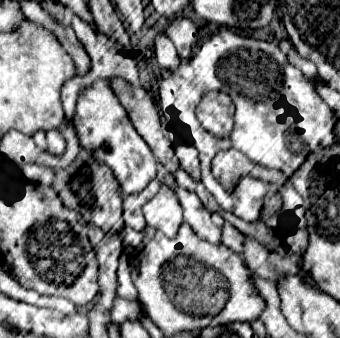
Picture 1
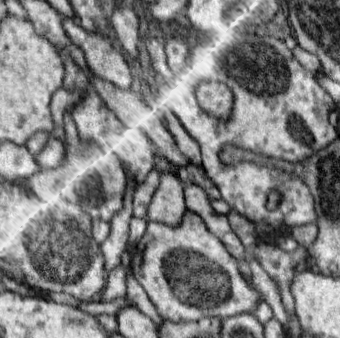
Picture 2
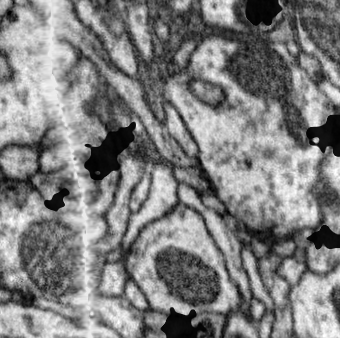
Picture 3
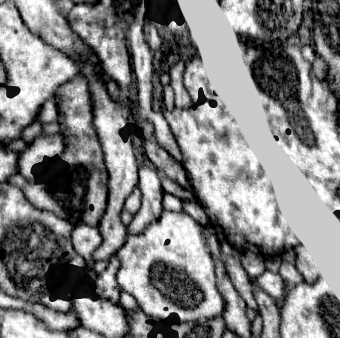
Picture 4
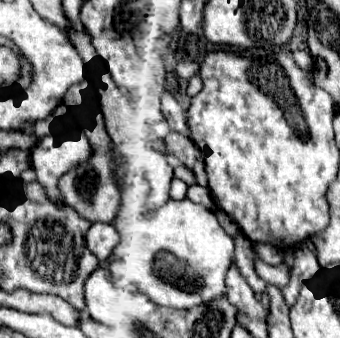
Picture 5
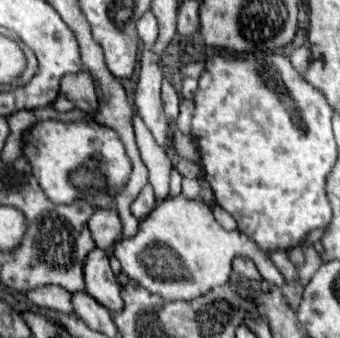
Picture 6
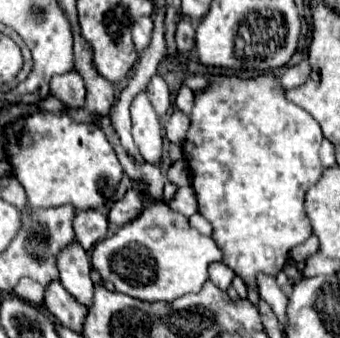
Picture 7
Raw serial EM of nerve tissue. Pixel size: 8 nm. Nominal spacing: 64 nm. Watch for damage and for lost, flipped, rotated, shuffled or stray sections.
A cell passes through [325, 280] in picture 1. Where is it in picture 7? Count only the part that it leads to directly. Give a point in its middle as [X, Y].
[334, 205]

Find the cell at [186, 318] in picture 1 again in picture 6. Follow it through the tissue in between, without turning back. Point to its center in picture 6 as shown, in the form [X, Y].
[180, 251]

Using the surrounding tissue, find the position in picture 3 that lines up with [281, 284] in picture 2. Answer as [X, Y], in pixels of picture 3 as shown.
[276, 285]

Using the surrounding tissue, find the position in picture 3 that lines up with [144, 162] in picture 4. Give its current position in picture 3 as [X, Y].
[155, 150]

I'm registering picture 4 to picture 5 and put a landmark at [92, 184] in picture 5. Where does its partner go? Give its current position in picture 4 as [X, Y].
[78, 185]

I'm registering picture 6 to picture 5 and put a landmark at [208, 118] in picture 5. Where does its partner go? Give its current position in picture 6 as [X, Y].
[206, 115]

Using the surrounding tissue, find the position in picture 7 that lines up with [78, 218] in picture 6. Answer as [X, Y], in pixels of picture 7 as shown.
[60, 219]

